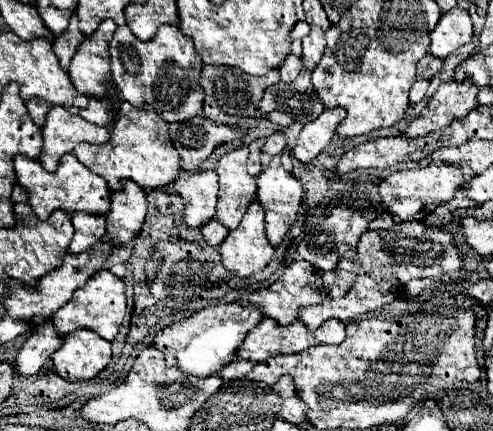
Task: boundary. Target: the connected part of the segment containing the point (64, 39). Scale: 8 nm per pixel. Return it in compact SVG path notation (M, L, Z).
M73 15L71 21L69 21L69 29L67 29L61 37L57 37L55 43L53 43L53 51L55 51L55 55L59 57L59 63L61 63L61 67L63 67L65 71L69 71L71 55L75 55L79 43L83 43L83 39L85 39L85 37L83 37L83 33L81 33L79 27L77 27L77 15Z

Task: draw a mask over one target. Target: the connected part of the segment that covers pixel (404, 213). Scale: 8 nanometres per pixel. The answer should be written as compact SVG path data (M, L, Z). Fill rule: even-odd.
M429 165L425 169L413 169L413 171L397 171L381 181L381 203L391 213L395 223L405 221L423 221L431 211L435 211L439 205L451 201L463 185L463 171L453 165Z

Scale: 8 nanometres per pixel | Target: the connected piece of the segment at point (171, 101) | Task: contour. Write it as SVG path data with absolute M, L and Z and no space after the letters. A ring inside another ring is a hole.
M127 25L117 27L113 35L111 71L121 97L135 107L153 107L167 123L187 121L203 111L203 89L199 87L201 69L203 61L195 53L191 39L179 27L161 25L151 41L137 39Z

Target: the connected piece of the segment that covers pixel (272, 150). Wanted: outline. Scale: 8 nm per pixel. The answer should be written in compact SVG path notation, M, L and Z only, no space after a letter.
M273 133L271 137L267 137L267 141L265 141L265 147L263 147L263 165L267 167L269 165L269 161L267 159L273 159L275 155L281 155L285 151L285 137L283 137L283 133Z

